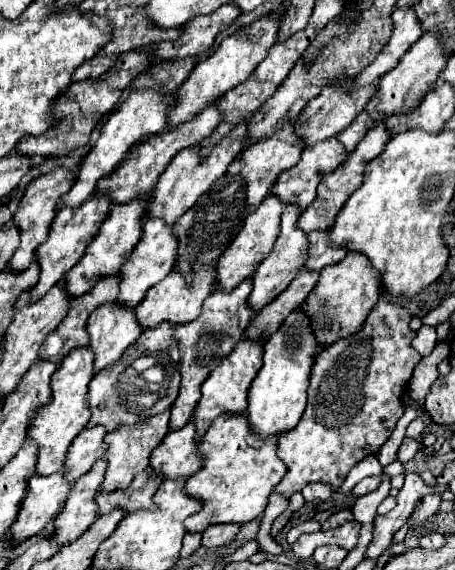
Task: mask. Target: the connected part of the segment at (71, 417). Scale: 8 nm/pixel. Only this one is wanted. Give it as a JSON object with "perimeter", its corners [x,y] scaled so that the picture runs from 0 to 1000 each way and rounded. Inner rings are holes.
{"perimeter":[[[176,611],[149,621],[127,649],[114,656],[114,705],[105,712],[92,712],[70,726],[70,744],[62,751],[57,768],[75,772],[84,782],[84,807],[79,807],[79,832],[105,835],[119,832],[141,818],[141,804],[149,793],[149,782],[158,772],[185,754],[185,747],[198,737],[198,719],[189,709],[193,674],[207,660],[207,621],[198,611]]]}

